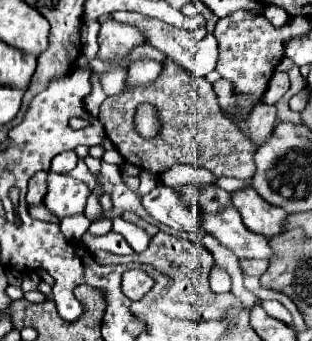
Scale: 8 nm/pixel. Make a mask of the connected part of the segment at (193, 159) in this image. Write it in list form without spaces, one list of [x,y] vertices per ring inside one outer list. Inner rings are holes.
[[[166,65],[158,79],[146,87],[134,87],[124,95],[108,97],[100,105],[98,121],[104,125],[106,135],[124,157],[126,163],[132,163],[140,169],[146,169],[160,175],[176,163],[196,165],[212,171],[216,177],[238,177],[252,179],[256,173],[254,153],[258,145],[238,127],[236,121],[230,121],[218,105],[218,97],[212,89],[212,83],[198,79],[180,65]],[[142,101],[154,103],[162,121],[162,131],[154,141],[144,141],[134,133],[134,109]]]

